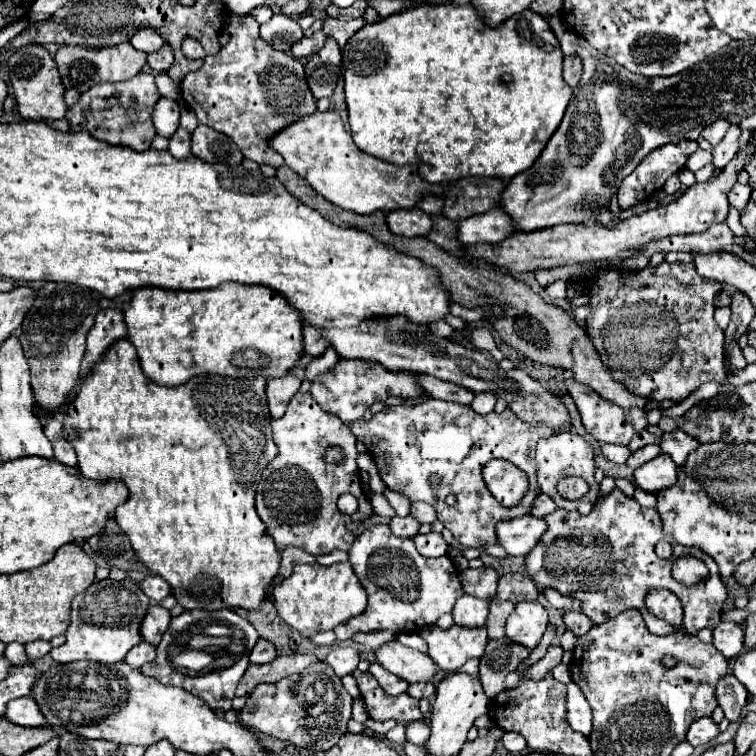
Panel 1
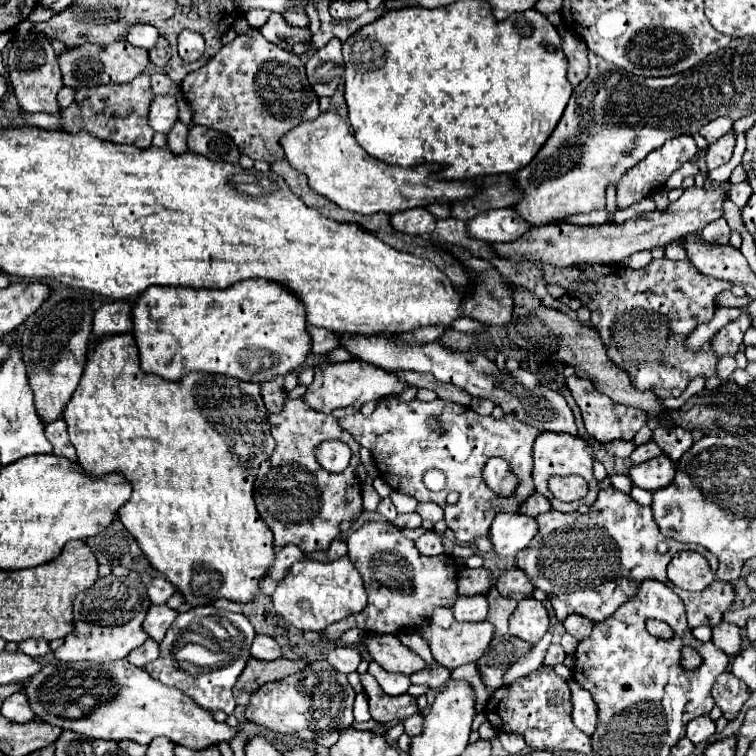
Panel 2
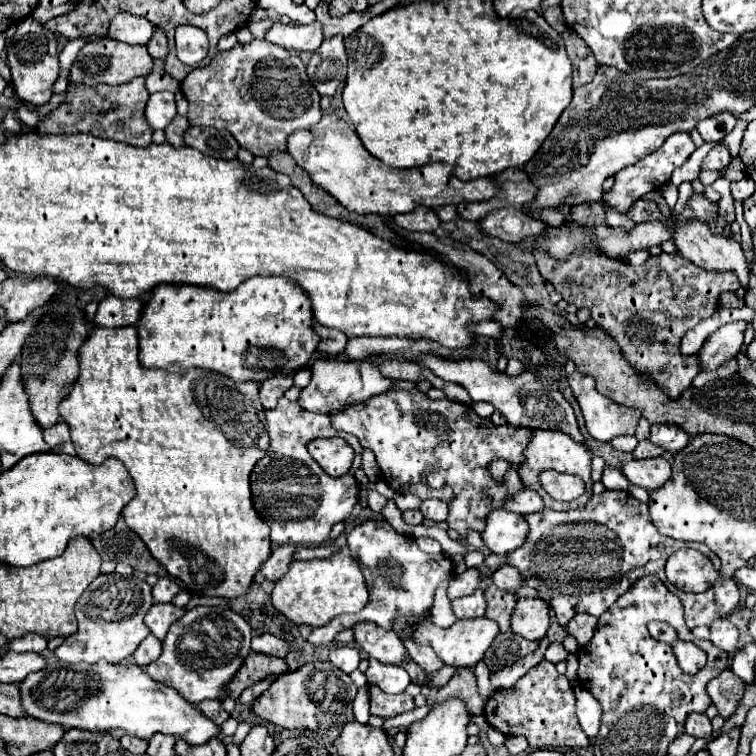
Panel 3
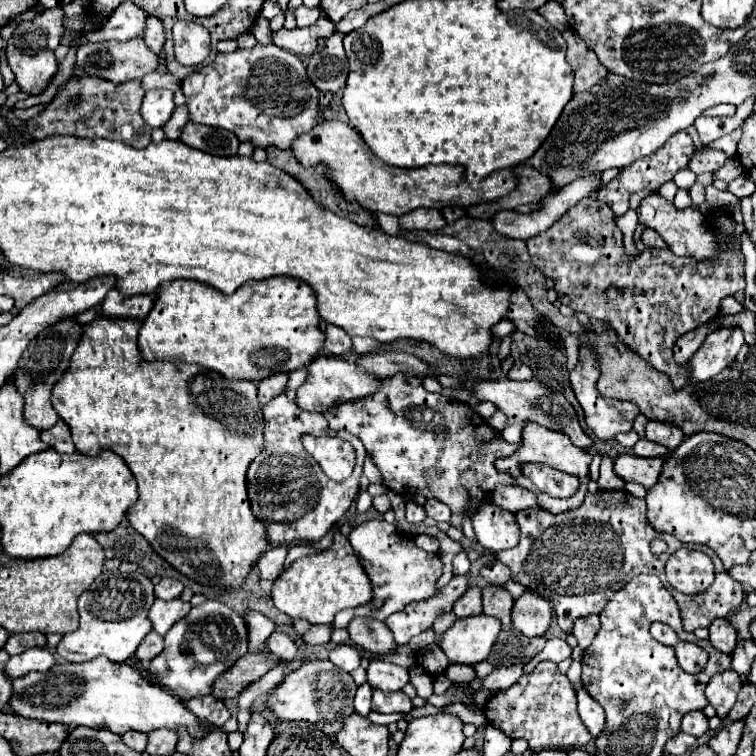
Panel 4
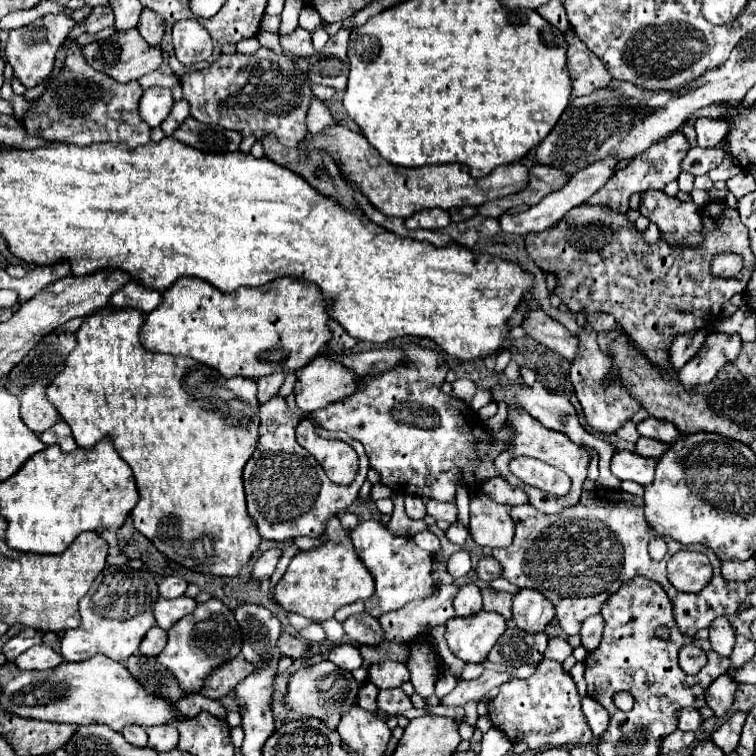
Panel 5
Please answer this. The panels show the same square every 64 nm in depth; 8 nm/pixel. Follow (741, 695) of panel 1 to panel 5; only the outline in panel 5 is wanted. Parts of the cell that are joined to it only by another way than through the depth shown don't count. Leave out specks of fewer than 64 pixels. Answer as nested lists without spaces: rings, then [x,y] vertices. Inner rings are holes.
[[[722,674],[706,688],[706,702],[714,710],[718,718],[724,718],[728,708],[734,702],[734,694],[738,690],[738,682],[730,674]]]

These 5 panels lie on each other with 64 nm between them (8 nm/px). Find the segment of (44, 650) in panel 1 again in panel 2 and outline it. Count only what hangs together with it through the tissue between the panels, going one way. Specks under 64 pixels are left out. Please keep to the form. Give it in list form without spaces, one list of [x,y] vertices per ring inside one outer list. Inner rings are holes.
[[[24,640],[24,644],[18,644],[18,648],[20,648],[20,652],[24,652],[26,656],[32,656],[32,658],[40,658],[50,652],[50,646],[46,640]]]

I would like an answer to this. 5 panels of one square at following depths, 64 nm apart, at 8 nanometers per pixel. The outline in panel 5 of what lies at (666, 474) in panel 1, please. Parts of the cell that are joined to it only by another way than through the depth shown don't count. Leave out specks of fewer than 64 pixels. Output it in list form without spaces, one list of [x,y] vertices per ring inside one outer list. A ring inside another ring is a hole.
[[[620,450],[614,454],[610,468],[618,480],[632,480],[636,484],[646,486],[654,480],[656,458],[644,458],[644,456],[636,456],[636,452]]]

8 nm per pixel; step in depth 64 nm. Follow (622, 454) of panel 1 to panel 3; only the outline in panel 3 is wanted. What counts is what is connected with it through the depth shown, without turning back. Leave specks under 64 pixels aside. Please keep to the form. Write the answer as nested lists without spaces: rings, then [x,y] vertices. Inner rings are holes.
[[[634,435],[618,436],[618,438],[610,440],[610,446],[612,446],[614,450],[620,450],[620,452],[632,452],[637,444],[638,440]]]

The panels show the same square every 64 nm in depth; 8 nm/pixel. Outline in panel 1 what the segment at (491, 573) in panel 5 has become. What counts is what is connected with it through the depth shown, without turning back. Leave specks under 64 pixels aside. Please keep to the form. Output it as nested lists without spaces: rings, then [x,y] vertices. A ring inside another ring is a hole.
[[[504,574],[498,582],[498,592],[496,596],[500,600],[508,600],[508,602],[532,602],[538,598],[538,588],[534,584],[534,580],[528,574]]]

